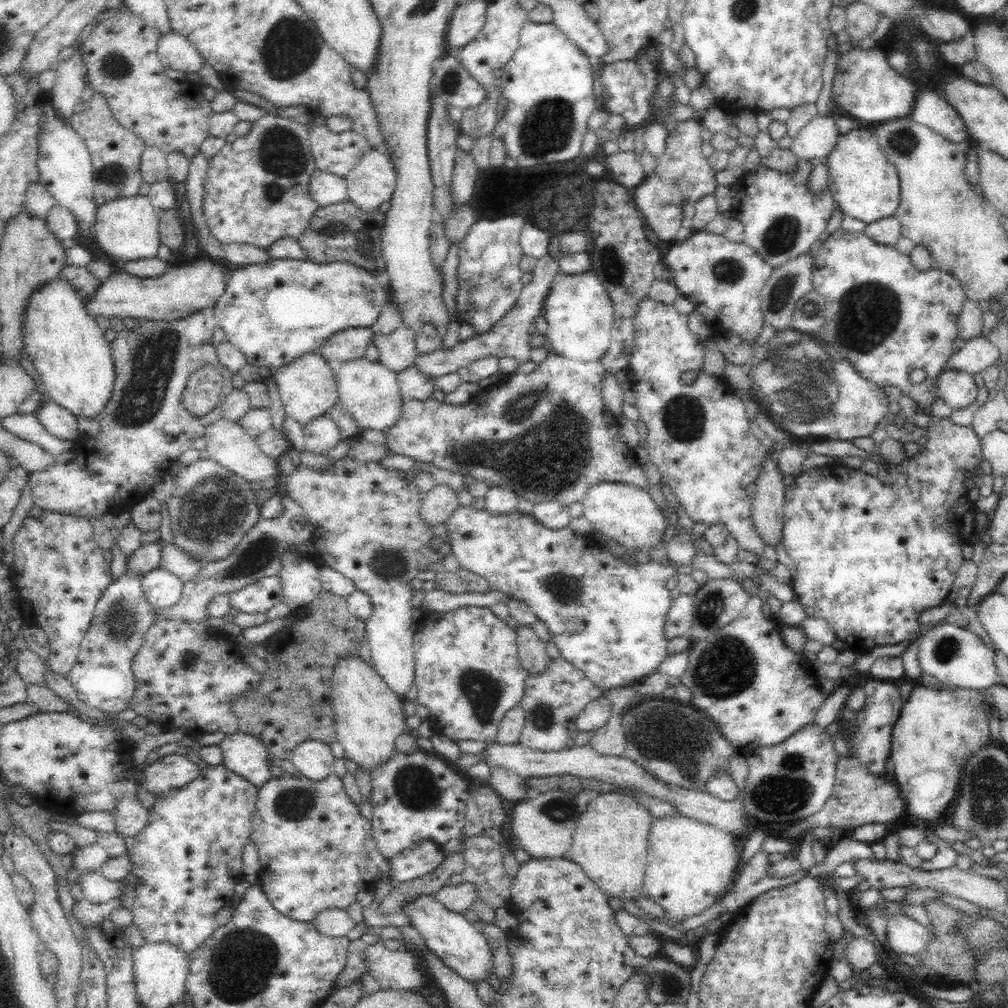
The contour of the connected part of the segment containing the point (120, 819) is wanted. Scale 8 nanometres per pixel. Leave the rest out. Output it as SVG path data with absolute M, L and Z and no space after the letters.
M120 798L114 818L116 834L122 838L138 838L149 821L149 812L137 798Z

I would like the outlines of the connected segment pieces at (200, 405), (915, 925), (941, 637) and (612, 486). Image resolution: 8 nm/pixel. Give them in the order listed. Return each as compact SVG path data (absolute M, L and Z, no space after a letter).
M211 365L189 376L182 396L182 406L191 416L202 418L220 404L223 389L222 375Z
M904 912L887 920L887 946L897 956L916 956L929 945L928 929Z
M950 623L933 624L922 630L916 644L923 672L932 674L944 685L980 690L990 688L998 681L993 648L968 629Z
M599 482L591 486L581 501L583 516L593 528L630 550L650 550L660 544L666 530L666 519L650 493L638 487L619 482Z

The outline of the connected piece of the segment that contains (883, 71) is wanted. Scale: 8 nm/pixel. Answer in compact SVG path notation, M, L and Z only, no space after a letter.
M877 46L870 49L852 49L839 55L837 60L832 98L857 125L880 124L894 118L909 117L917 96L916 87L900 76L888 64L887 53Z

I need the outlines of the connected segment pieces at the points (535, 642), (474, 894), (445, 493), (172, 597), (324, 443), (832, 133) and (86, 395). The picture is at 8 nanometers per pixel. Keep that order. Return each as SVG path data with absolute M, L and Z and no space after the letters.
M519 626L516 634L519 659L522 668L526 669L527 676L542 674L551 661L546 653L545 643L540 641L536 633L528 626Z
M465 880L456 885L444 885L433 894L447 910L456 914L473 910L473 905L480 899L476 885Z
M436 483L428 492L422 494L421 516L430 526L447 522L450 515L460 508L457 492L448 485Z
M156 568L141 578L141 587L155 609L169 609L183 595L183 582L172 572Z
M320 414L304 426L305 449L314 454L324 454L344 440L338 426L328 414Z
M830 114L826 117L816 115L792 139L789 149L798 159L821 159L830 154L840 135L836 120Z
M54 279L42 286L42 290L36 290L24 314L24 345L25 353L38 371L41 387L47 398L70 411L77 420L85 416L96 421L111 399L115 367L111 344L105 339L105 333L99 329L97 320L88 315L82 300L72 284L64 279Z

